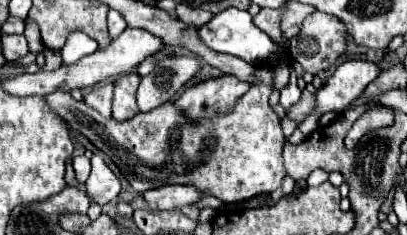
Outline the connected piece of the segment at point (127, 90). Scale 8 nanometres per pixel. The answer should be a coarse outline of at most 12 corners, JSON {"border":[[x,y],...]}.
{"border":[[140,76],[118,78],[112,118],[130,120],[140,112],[136,90]]}

